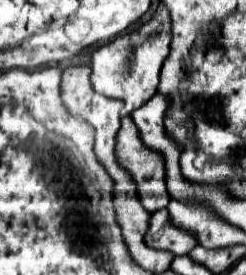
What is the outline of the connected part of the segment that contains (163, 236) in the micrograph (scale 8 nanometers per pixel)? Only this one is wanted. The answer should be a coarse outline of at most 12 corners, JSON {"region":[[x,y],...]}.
{"region":[[155,211],[145,243],[185,255],[197,247],[193,231],[169,223],[169,211]]}

